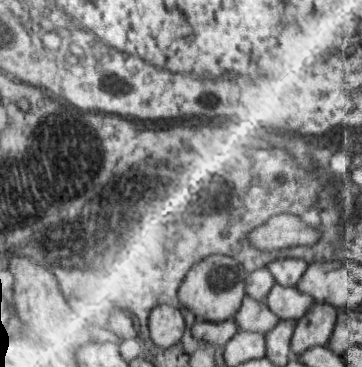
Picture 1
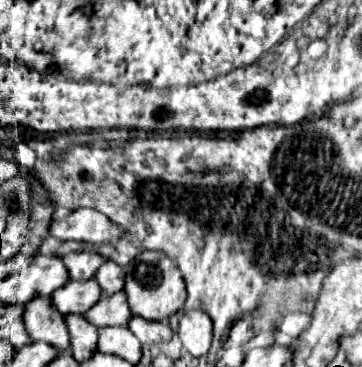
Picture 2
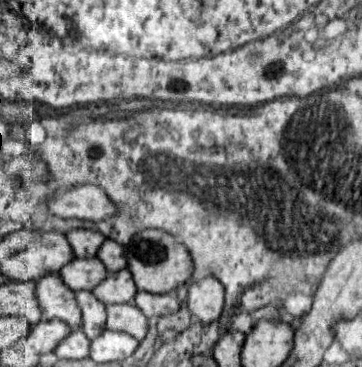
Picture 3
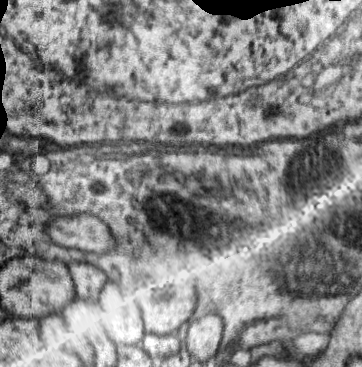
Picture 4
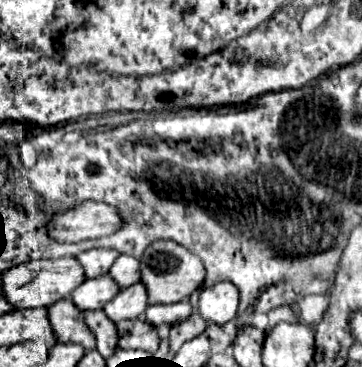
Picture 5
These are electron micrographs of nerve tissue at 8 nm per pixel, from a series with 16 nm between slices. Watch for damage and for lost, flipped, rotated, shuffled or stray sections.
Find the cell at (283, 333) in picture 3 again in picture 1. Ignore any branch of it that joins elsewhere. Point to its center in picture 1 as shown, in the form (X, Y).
(100, 364)

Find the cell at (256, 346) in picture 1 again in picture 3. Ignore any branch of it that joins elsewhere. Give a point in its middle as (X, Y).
(128, 319)

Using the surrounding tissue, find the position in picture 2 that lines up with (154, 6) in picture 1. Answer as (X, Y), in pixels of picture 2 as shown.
(214, 22)

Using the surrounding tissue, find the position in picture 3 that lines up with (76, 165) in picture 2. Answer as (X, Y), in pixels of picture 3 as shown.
(86, 141)

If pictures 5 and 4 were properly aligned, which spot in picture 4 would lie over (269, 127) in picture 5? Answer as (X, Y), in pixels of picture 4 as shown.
(275, 177)

